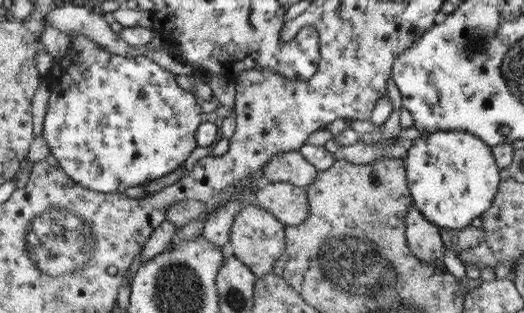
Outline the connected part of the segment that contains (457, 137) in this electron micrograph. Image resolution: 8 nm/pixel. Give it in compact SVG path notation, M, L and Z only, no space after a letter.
M437 130L428 134L421 133L409 148L405 165L408 167L412 204L439 228L460 230L468 227L474 218L481 216L493 205L502 182L500 167L497 165L492 146L466 130Z

